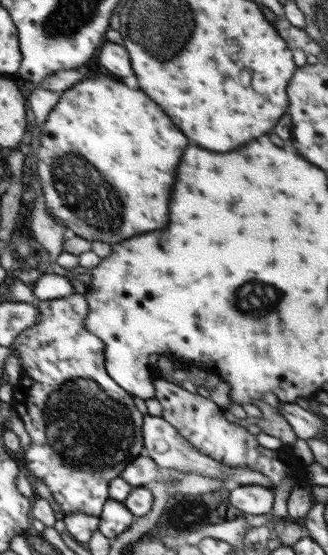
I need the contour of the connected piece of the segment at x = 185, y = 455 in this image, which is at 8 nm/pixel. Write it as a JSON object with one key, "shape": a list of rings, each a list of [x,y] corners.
{"shape":[[[143,415],[143,441],[146,442],[145,455],[151,458],[161,470],[161,472],[167,471],[171,468],[181,469],[183,472],[193,472],[197,474],[203,474],[203,476],[211,476],[211,478],[221,478],[221,481],[225,481],[227,484],[234,486],[244,485],[260,485],[265,488],[271,488],[269,481],[265,475],[257,471],[251,471],[247,467],[226,467],[221,465],[219,461],[207,457],[207,455],[201,455],[195,447],[191,447],[177,431],[171,427],[167,421],[164,421],[161,417],[153,417],[153,415]]]}

